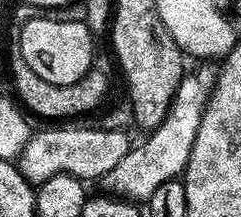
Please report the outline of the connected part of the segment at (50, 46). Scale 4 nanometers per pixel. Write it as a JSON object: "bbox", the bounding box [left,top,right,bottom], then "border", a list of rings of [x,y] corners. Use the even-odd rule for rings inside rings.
{"bbox":[21,16,95,86],"border":[[[36,16],[25,22],[21,30],[21,53],[30,69],[37,74],[37,78],[53,82],[57,86],[69,86],[92,71],[95,40],[93,33],[81,22],[54,21],[44,16]]]}

